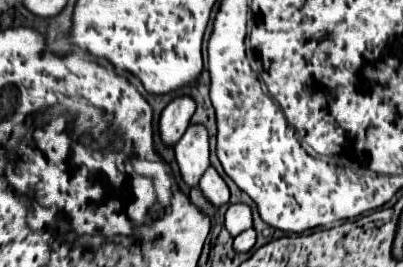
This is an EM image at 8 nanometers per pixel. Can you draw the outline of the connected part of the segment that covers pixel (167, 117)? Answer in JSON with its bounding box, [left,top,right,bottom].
[158,96,196,146]

